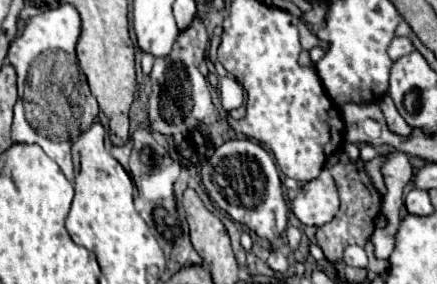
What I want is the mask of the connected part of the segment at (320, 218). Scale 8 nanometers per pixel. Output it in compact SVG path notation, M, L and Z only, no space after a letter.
M327 166L315 180L301 186L297 198L291 202L291 208L305 226L323 226L335 218L339 212L339 194Z

